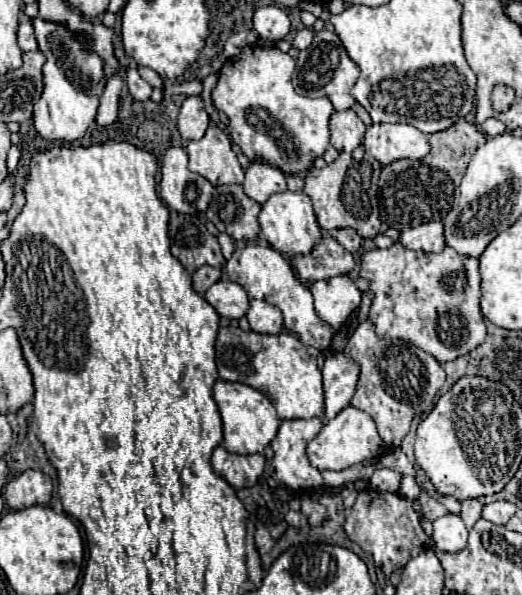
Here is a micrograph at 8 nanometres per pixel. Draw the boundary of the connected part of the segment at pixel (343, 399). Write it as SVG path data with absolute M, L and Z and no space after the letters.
M336 352L330 354L322 368L324 378L324 422L332 420L342 408L346 408L356 392L360 368L354 360Z

